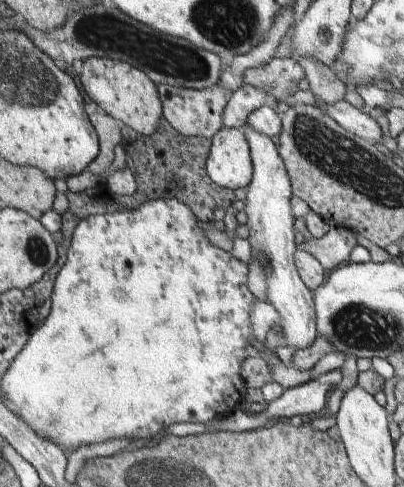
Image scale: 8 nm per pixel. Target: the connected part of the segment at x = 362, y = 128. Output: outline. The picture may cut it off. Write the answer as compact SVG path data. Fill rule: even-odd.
M310 92L306 93L305 99L310 101L315 107L319 107L323 112L331 115L343 128L363 137L368 141L381 142L383 130L377 120L373 120L369 114L361 112L353 104L349 104L344 99L336 103L323 103L321 100L313 98Z

